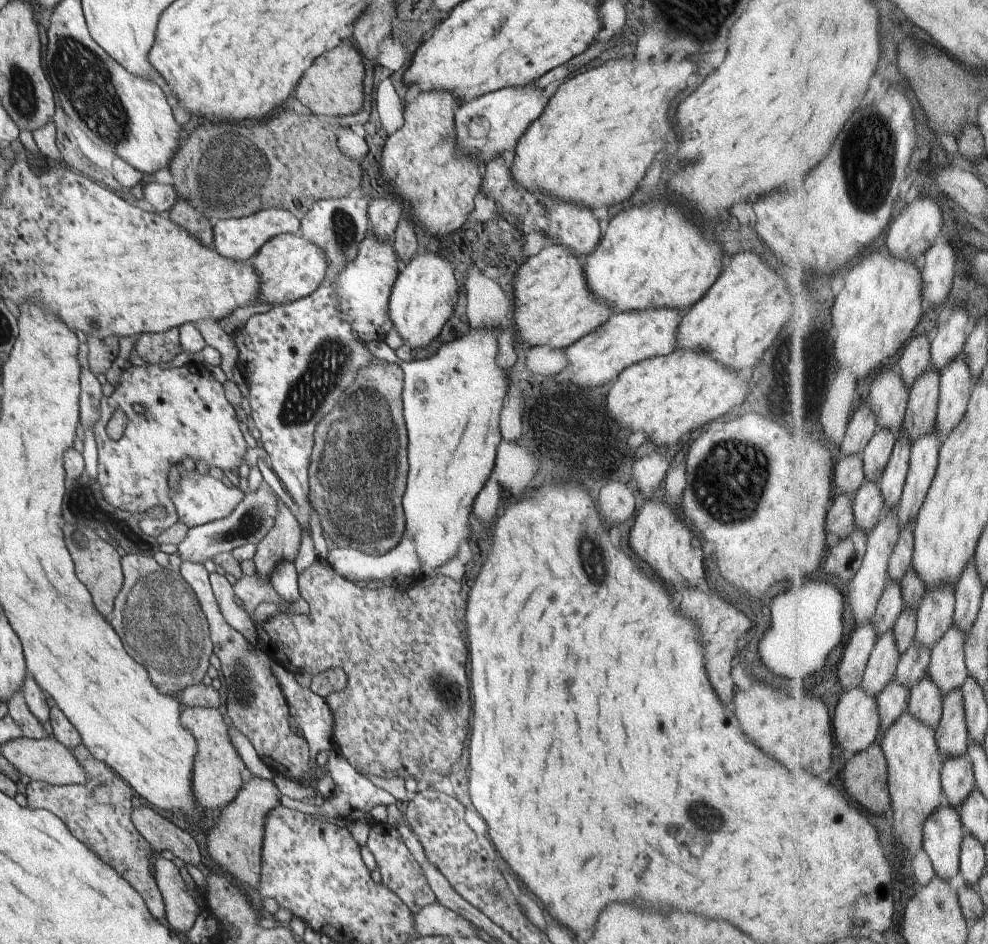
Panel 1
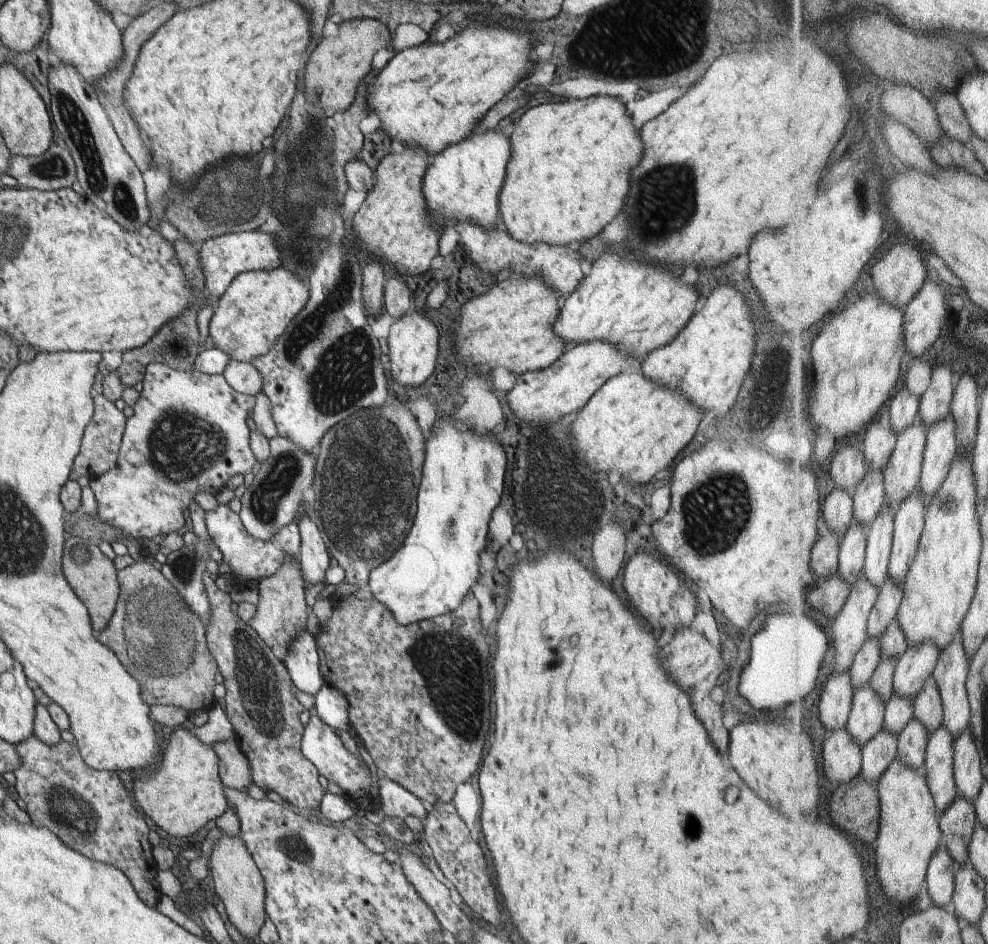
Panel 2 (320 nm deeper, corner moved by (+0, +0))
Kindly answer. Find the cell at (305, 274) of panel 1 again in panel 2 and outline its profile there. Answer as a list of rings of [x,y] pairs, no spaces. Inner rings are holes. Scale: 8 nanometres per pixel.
[[[282,266],[271,271],[240,273],[218,299],[209,322],[209,336],[216,348],[231,359],[250,363],[271,350],[308,299],[308,284]]]

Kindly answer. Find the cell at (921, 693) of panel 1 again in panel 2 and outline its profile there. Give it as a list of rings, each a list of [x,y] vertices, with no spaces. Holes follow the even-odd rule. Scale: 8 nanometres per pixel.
[[[915,718],[901,734],[899,758],[909,767],[922,771],[928,760],[931,738],[931,730]]]

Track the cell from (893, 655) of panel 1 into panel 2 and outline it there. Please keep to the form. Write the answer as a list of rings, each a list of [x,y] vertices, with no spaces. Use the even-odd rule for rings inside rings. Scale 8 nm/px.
[[[871,684],[856,693],[848,728],[863,747],[885,730],[887,705]]]

